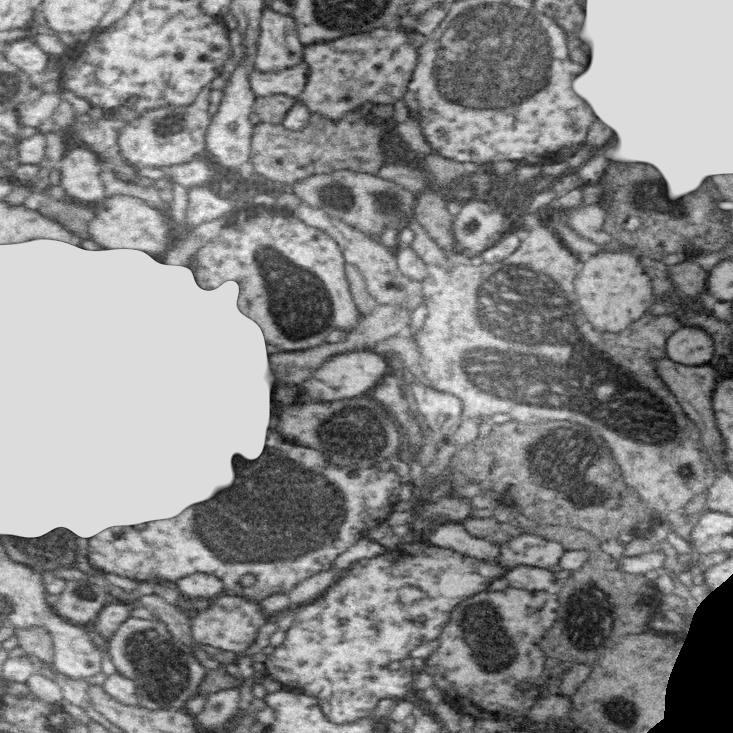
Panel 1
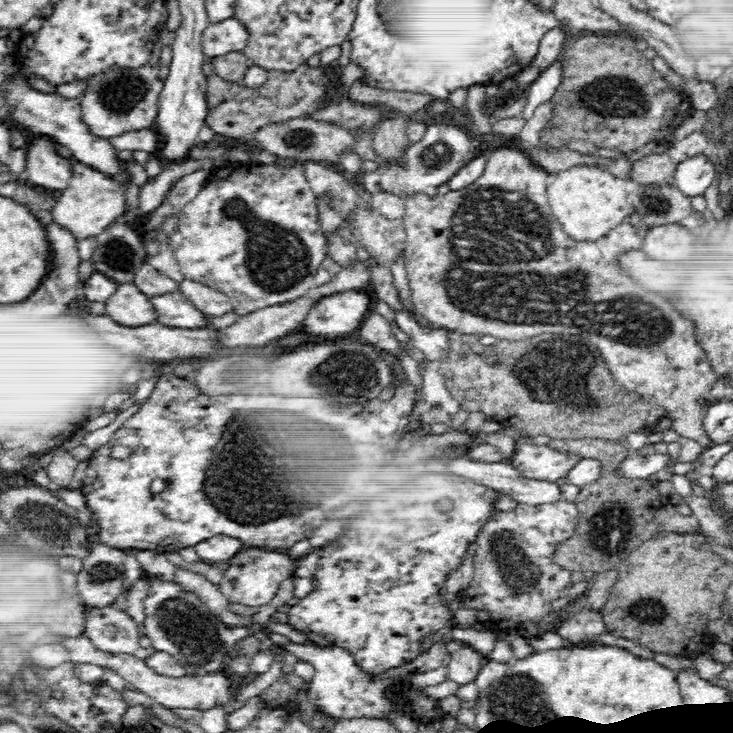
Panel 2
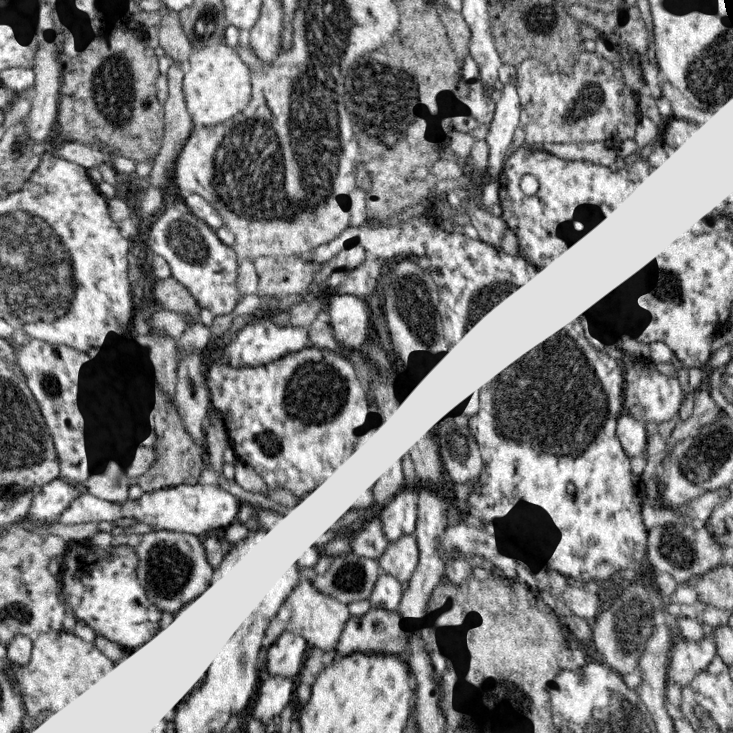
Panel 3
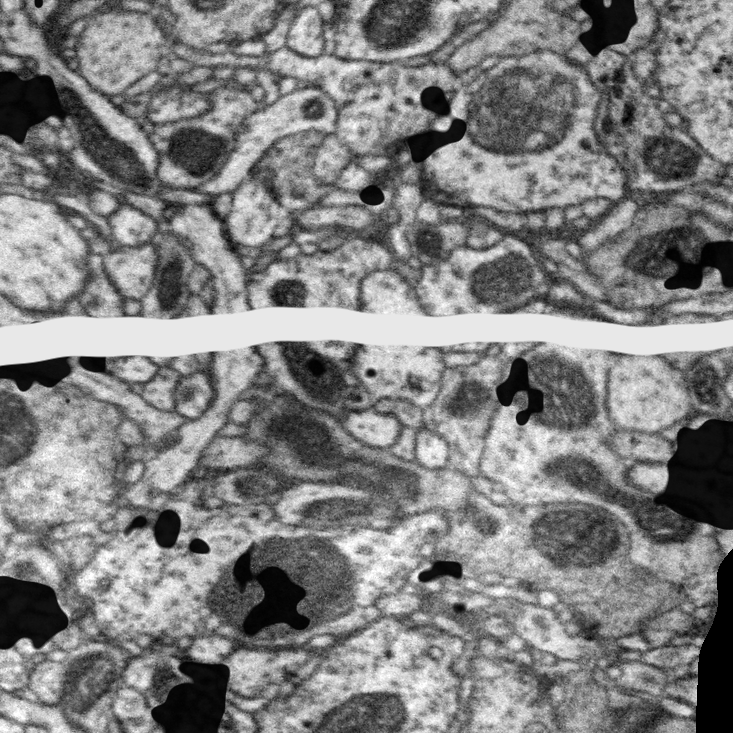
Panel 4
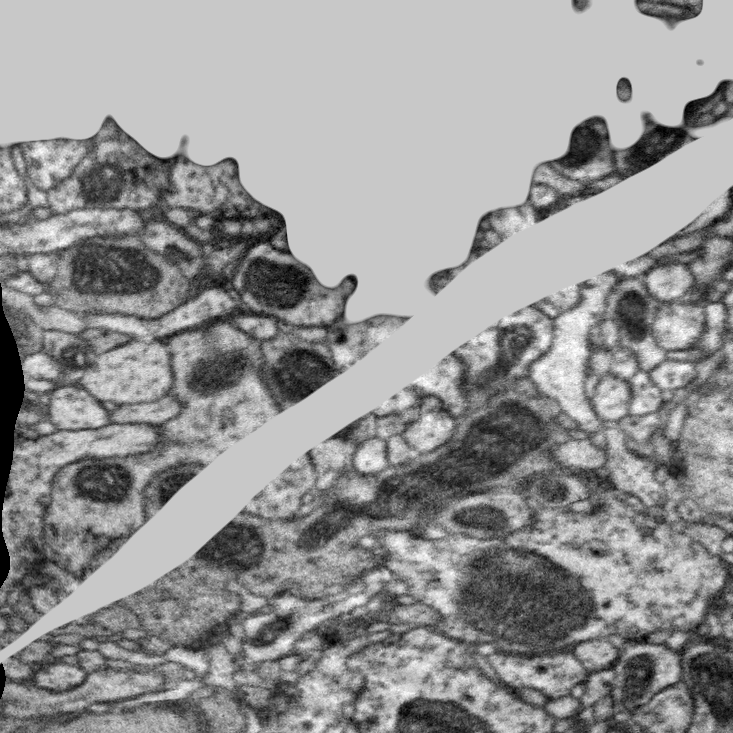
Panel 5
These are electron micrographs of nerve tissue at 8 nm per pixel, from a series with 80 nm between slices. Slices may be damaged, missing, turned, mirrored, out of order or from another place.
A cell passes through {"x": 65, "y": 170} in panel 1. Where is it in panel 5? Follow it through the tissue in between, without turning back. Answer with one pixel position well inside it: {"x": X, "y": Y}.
{"x": 666, "y": 284}

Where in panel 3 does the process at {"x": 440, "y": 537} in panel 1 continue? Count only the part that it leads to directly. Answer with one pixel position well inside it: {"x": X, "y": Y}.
{"x": 506, "y": 120}

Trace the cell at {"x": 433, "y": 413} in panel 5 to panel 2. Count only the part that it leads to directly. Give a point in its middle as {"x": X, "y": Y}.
{"x": 338, "y": 314}

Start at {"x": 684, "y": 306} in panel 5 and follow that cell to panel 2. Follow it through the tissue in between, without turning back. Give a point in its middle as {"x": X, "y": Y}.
{"x": 91, "y": 201}

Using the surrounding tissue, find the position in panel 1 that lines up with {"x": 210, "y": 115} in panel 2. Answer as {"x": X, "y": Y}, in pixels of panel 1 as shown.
{"x": 250, "y": 155}

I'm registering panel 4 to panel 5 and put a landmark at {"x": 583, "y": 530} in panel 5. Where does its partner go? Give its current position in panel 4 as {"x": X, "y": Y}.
{"x": 215, "y": 528}

